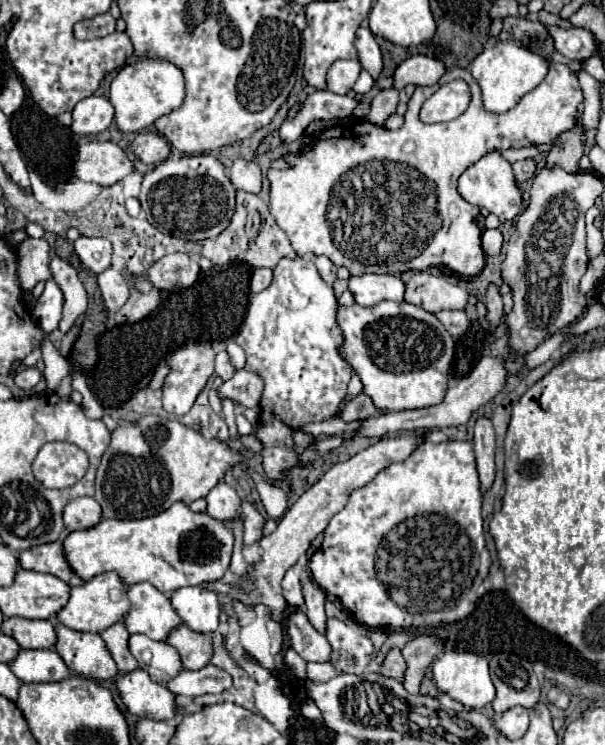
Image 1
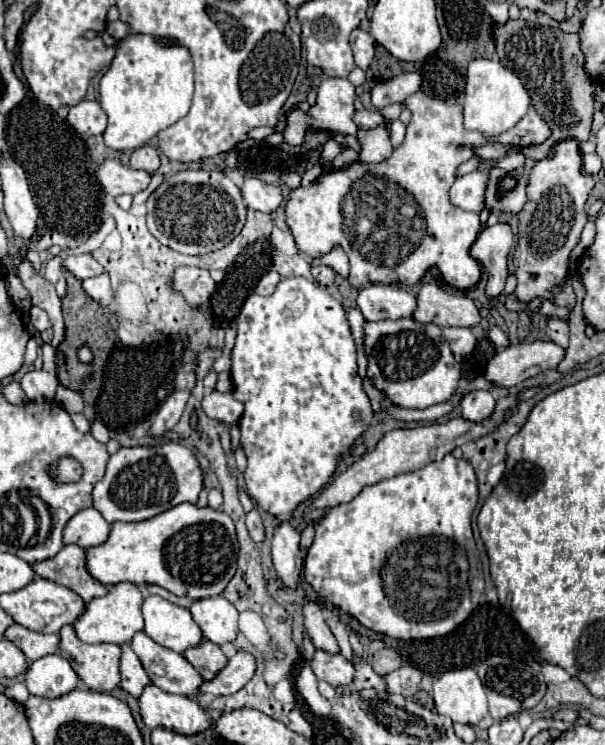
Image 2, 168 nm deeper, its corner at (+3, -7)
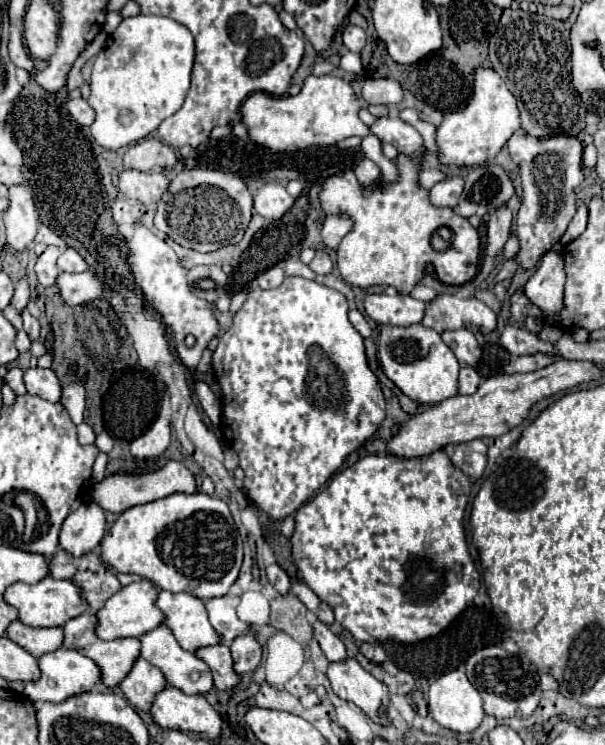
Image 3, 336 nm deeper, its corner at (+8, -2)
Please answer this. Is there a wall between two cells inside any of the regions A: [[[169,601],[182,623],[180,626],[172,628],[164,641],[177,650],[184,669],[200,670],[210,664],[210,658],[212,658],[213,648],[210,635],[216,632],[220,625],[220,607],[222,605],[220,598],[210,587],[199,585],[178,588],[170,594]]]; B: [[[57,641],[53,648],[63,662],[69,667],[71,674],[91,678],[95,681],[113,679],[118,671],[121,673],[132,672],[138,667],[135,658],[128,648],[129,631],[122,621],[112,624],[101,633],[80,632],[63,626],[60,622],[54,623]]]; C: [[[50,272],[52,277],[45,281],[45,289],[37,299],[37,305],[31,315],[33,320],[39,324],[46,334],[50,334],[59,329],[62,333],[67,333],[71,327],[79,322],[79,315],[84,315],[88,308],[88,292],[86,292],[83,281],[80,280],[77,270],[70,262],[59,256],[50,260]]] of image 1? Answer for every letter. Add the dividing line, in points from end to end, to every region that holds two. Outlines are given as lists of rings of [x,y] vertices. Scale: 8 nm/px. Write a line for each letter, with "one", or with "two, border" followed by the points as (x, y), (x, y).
A: two, border (181, 623), (184, 623), (194, 631), (210, 634)
B: two, border (100, 633), (102, 642), (118, 670)
C: two, border (52, 276), (63, 296), (62, 315), (58, 328)

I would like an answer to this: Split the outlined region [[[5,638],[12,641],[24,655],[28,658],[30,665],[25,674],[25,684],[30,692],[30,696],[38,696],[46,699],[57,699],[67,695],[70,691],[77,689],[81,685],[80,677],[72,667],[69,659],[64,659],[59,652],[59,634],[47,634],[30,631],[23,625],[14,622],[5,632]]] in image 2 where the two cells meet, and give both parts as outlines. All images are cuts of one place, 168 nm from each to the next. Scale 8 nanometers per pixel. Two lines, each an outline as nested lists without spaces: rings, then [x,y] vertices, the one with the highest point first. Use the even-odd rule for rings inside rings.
[[[16,622],[6,629],[5,638],[12,641],[26,655],[29,662],[59,652],[59,634],[30,631],[30,629],[26,629],[26,627],[18,625]]]
[[[60,652],[30,662],[25,676],[25,684],[30,696],[46,699],[63,697],[81,685],[80,677],[70,660],[64,659]]]

